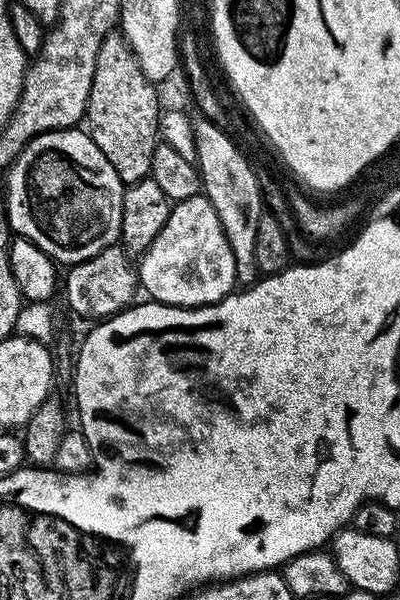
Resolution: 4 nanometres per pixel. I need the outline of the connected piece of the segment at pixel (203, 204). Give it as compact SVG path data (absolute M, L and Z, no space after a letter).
M205 195L177 202L171 208L168 223L164 223L160 235L156 235L137 265L138 277L146 288L145 296L151 301L159 301L162 305L176 305L180 309L196 309L200 305L214 305L217 301L223 301L235 292L238 281L236 259L232 255L232 247L228 247L228 239L224 239L220 215L216 215L216 207L212 207Z

